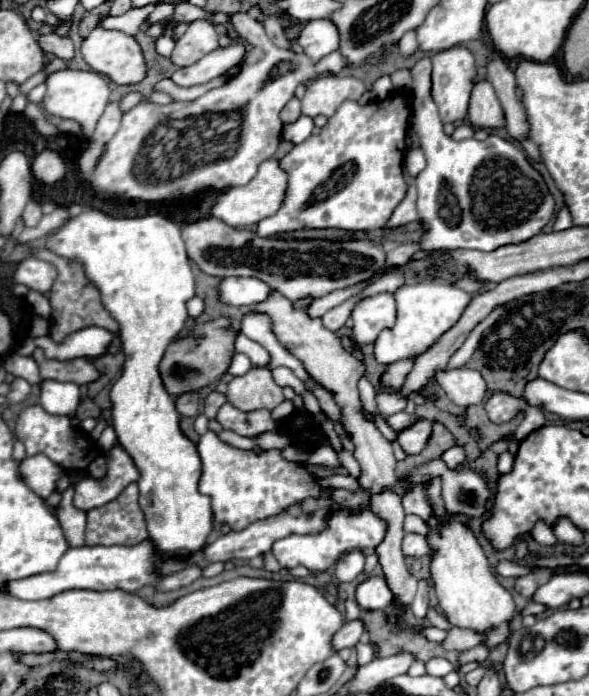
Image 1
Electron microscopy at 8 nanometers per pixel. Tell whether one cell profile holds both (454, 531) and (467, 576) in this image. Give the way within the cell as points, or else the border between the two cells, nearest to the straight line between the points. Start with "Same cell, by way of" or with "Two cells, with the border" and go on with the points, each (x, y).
Same cell, by way of (456, 553)

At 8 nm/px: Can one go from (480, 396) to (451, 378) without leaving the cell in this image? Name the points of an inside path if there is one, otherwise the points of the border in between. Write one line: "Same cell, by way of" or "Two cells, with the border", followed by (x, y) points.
Same cell, by way of (462, 396)

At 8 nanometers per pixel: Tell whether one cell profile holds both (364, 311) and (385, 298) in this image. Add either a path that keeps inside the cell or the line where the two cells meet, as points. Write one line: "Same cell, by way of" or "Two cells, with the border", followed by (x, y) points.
Same cell, by way of (374, 304)

